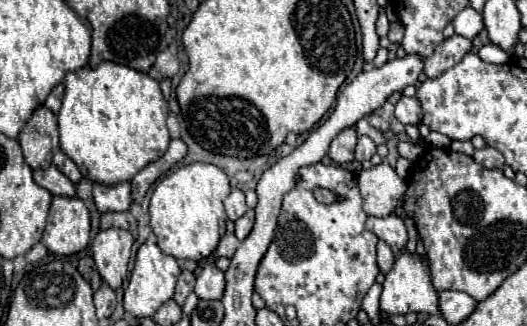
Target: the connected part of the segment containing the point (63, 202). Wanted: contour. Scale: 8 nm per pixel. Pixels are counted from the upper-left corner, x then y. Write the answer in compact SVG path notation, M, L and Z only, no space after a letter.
M54 196L42 242L58 256L84 250L90 242L90 214L86 204L76 196Z

